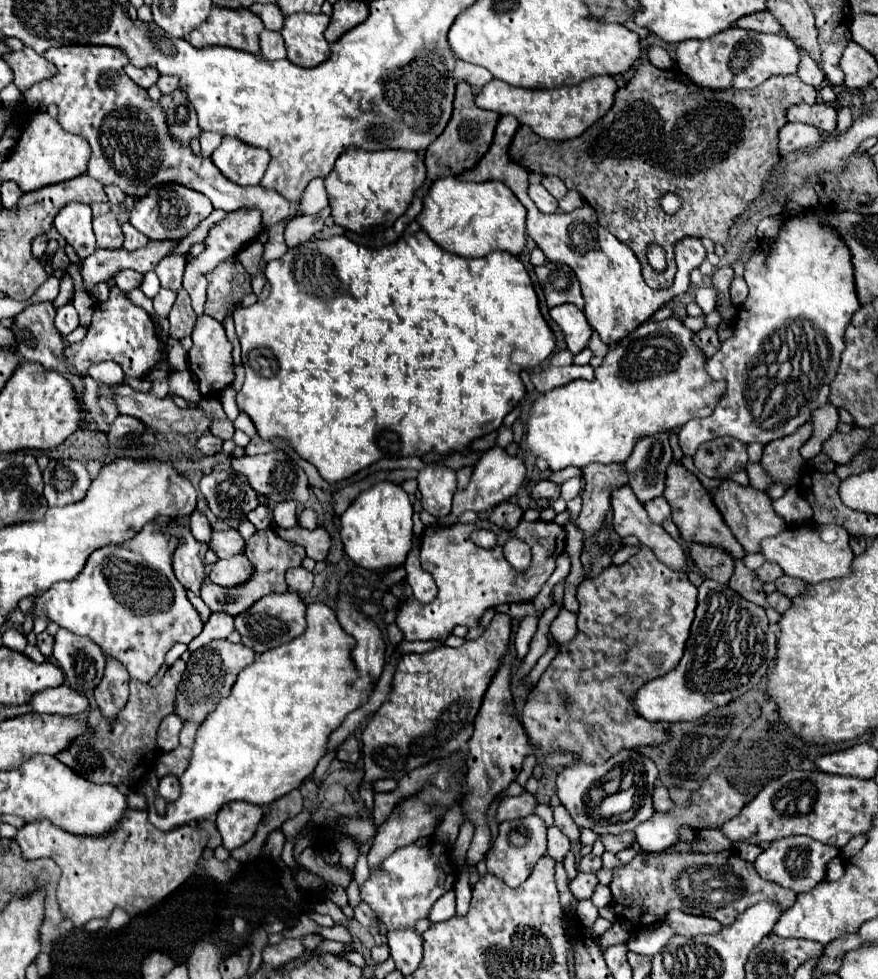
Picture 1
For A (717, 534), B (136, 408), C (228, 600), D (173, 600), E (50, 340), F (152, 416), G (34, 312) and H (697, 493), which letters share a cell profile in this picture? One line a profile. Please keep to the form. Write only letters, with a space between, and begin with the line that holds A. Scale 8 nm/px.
A H
B F
C
D
E G

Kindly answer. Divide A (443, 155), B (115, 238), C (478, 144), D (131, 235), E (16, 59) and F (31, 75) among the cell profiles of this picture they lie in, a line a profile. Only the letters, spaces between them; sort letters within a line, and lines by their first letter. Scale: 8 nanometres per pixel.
A C
B
D
E F

